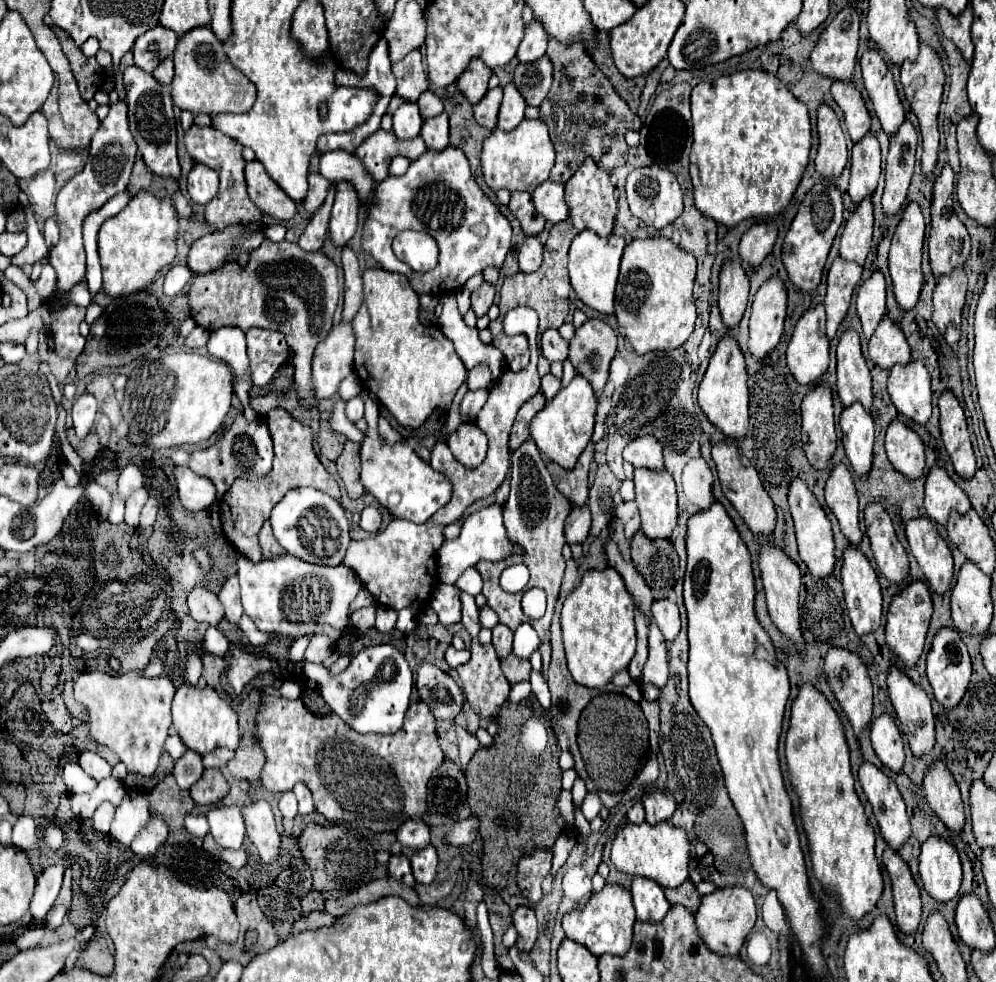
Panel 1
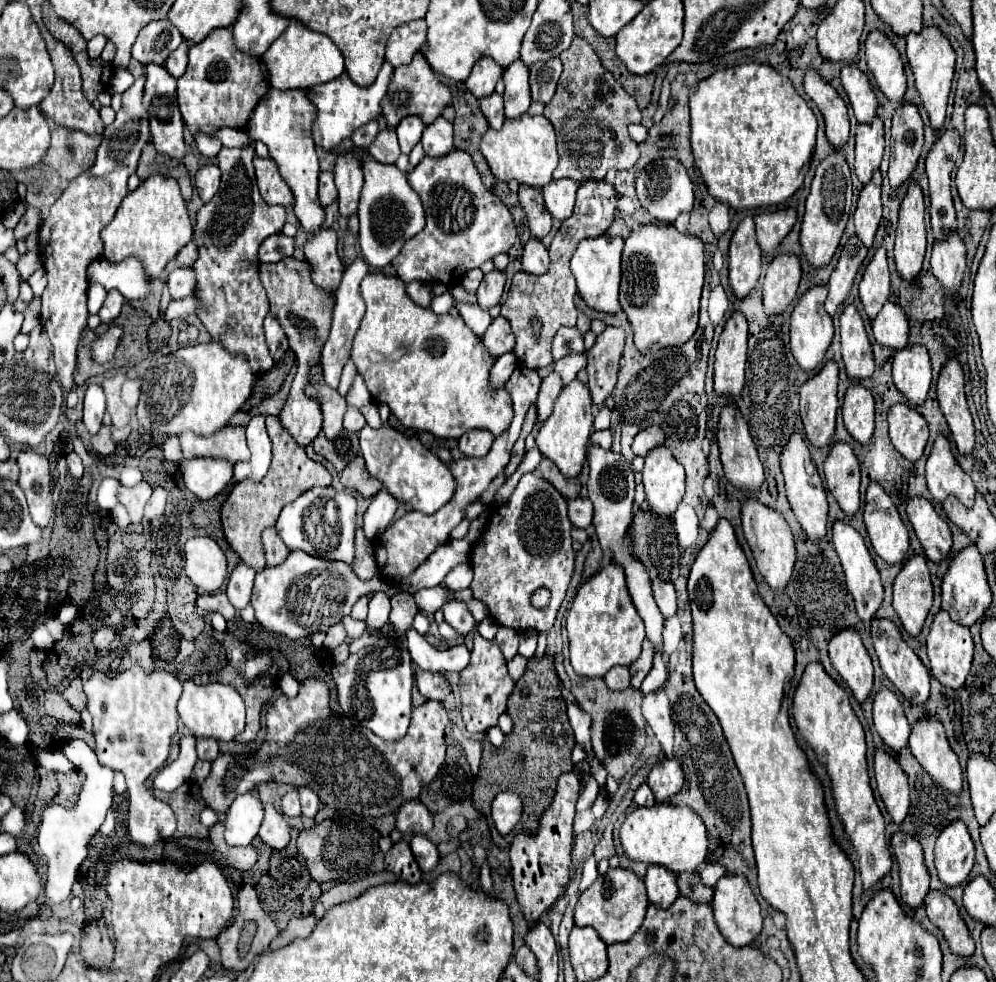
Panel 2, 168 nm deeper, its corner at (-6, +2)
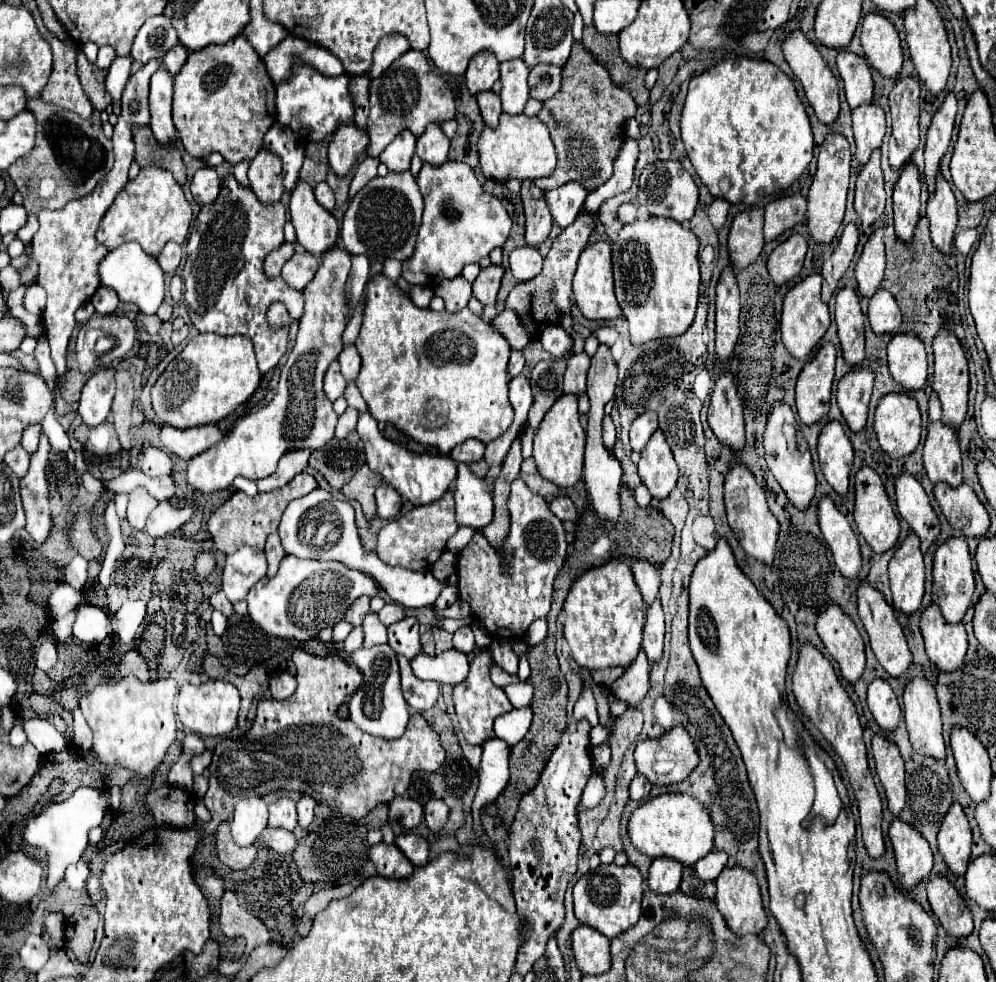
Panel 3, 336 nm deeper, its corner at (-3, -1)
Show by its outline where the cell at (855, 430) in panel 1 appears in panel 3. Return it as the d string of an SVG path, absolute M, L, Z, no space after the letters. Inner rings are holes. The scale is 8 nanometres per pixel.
M853 369L837 385L837 403L853 433L859 433L867 423L871 387L873 373L869 369Z

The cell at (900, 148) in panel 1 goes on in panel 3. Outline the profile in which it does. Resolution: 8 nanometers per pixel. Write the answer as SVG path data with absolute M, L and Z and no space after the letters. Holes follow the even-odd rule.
M897 79L889 93L891 107L891 137L889 137L889 165L899 171L907 165L919 145L919 81Z

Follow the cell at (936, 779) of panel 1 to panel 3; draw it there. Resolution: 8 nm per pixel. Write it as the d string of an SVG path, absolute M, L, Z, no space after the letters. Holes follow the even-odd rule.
M913 677L905 685L903 701L913 751L923 757L945 761L941 715L933 685L925 677Z

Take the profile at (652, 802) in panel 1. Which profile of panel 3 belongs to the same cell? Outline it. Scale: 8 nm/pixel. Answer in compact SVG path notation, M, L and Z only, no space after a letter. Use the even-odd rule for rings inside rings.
M675 727L657 739L637 743L635 763L637 763L637 771L641 775L645 775L653 785L663 787L663 785L675 785L675 783L681 783L683 779L687 779L689 773L697 765L697 753L695 753L693 741L687 735L687 731L683 731L683 727Z

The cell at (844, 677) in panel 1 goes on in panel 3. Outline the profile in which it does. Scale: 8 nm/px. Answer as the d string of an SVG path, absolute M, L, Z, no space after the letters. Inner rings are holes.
M829 603L825 613L819 615L817 633L827 653L839 663L843 679L855 685L865 671L863 639L855 623L837 605Z

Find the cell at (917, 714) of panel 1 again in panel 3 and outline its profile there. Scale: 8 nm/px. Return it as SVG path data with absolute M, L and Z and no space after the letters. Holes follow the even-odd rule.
M859 585L859 617L861 617L861 623L865 627L865 631L869 633L869 639L871 639L871 649L877 657L877 661L883 665L883 669L891 675L891 677L901 677L905 675L911 667L913 667L913 655L907 647L907 641L905 641L905 635L903 635L903 629L901 625L897 623L897 617L895 617L895 611L893 607L885 601L885 597L873 589L871 585Z

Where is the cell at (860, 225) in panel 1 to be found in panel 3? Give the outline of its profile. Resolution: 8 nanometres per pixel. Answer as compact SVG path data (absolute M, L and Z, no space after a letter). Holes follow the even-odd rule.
M881 153L871 155L869 163L861 169L855 183L855 213L861 219L863 231L867 231L883 213L885 191L883 191L883 173L881 173Z

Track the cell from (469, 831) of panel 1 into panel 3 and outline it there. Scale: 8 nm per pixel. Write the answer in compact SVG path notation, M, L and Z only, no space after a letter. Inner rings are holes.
M435 799L425 805L425 821L433 833L439 833L449 819L449 807L445 801Z

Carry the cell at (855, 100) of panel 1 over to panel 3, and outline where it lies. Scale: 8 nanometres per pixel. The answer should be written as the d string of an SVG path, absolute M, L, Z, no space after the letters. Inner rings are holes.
M839 51L837 69L845 83L843 89L845 89L845 97L847 97L851 109L873 101L871 69L859 55L855 55L851 51Z

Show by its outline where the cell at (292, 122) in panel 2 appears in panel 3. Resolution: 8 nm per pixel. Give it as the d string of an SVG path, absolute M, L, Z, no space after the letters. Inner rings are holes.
M297 181L291 191L289 213L291 223L297 231L297 243L301 243L309 253L321 255L333 247L339 231L337 221L327 209L317 203L313 187L309 183Z

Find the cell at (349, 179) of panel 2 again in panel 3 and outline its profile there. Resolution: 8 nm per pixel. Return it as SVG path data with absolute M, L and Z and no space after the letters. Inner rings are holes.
M343 125L329 143L329 165L339 179L343 179L355 165L357 157L365 153L369 145L369 135L359 133L355 125Z

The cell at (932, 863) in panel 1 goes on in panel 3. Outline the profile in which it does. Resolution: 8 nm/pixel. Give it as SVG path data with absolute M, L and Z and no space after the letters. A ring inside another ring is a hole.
M953 803L947 811L937 835L937 843L949 871L955 875L965 875L971 861L971 827L959 803Z

